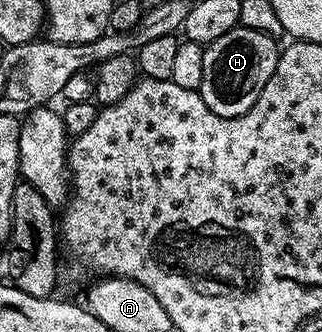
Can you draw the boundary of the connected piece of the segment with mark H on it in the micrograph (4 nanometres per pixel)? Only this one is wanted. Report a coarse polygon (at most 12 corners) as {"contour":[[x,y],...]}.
{"contour":[[238,24],[203,52],[203,104],[243,116],[271,80],[278,39]]}

